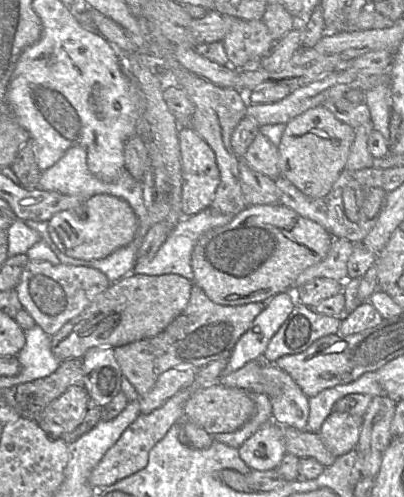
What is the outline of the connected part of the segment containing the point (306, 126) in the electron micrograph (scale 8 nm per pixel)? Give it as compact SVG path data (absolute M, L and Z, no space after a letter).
M324 105L311 108L286 124L277 146L281 176L312 198L326 196L345 169L355 129L338 120Z

